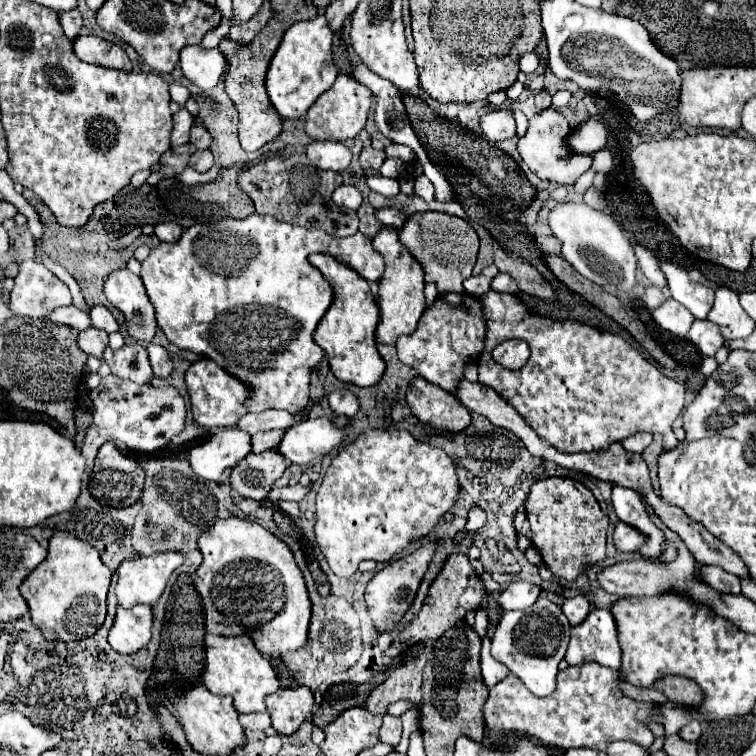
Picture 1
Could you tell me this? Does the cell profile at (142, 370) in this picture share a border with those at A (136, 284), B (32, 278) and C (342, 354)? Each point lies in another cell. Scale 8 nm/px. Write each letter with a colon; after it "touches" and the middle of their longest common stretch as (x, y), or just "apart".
A: touches (137, 343)
B: apart
C: apart

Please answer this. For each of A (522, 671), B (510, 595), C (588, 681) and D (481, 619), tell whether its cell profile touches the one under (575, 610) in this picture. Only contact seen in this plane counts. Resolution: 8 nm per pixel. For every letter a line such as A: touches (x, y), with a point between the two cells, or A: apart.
A: touches (565, 617)
B: apart
C: apart
D: apart

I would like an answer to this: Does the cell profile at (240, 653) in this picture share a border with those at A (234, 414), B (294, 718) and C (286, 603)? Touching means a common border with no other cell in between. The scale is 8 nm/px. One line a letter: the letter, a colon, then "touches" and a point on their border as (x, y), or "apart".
A: apart
B: touches (267, 696)
C: touches (241, 634)

